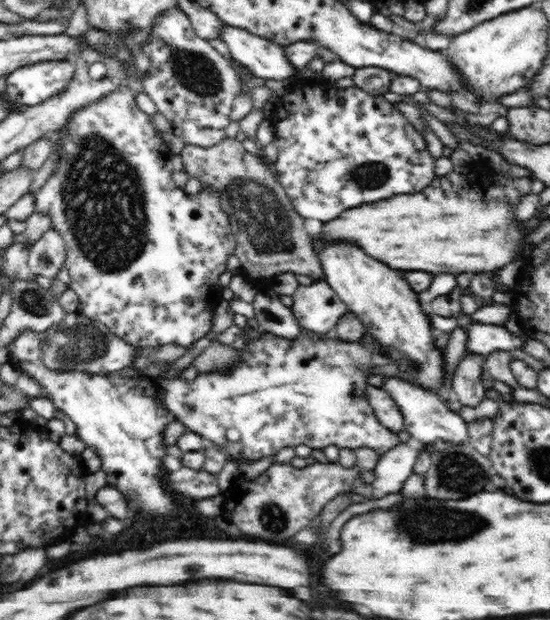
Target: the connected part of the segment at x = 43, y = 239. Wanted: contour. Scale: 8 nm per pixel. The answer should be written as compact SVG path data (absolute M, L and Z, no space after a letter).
M51 227L32 243L29 250L28 264L33 277L43 275L56 285L55 277L57 272L65 266L66 260L67 246L63 236Z

